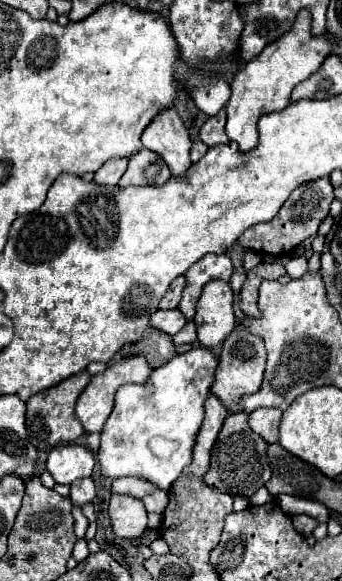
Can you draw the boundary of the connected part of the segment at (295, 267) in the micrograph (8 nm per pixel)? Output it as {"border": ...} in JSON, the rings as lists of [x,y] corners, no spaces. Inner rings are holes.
{"border":[[[281,256],[279,260],[291,278],[301,278],[307,272],[307,258],[305,256],[295,256],[295,258]]]}

